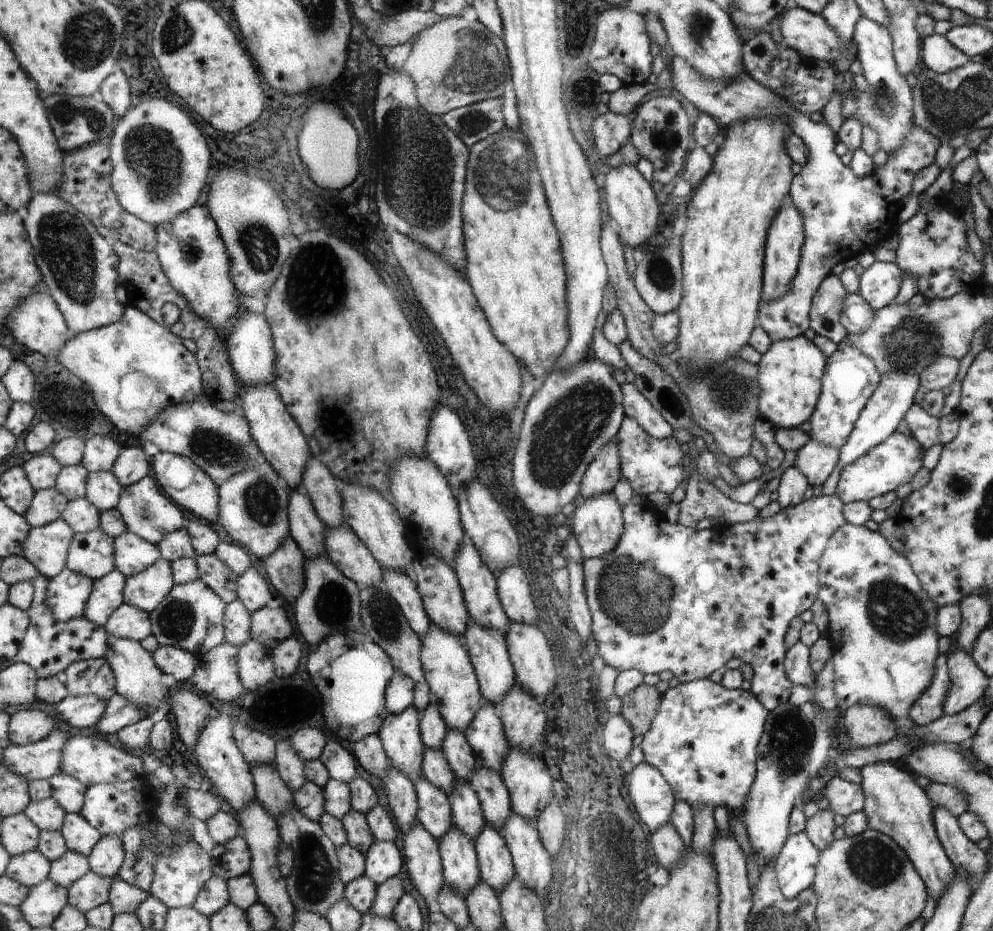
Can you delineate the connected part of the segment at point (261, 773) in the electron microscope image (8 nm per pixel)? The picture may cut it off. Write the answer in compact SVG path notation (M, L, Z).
M259 764L251 767L255 784L256 800L275 818L285 810L294 808L291 791L278 774L275 765Z

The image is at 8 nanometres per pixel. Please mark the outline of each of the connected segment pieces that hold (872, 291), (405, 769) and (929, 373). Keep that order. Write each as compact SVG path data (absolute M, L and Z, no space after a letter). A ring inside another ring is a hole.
M875 260L859 278L859 295L877 311L895 302L896 295L903 286L904 274L897 263Z
M412 705L400 714L389 714L386 722L383 723L382 730L377 732L386 756L389 758L390 766L403 772L404 776L407 776L413 785L416 780L420 780L423 777L423 760L426 745L423 743L422 733L419 731L420 722L420 713L416 712L416 708Z
M942 352L940 358L936 362L932 362L926 370L922 370L919 375L920 384L916 400L920 402L928 392L932 392L932 390L942 391L946 386L950 386L956 380L958 364L960 364L960 360L956 360L952 356L946 356Z

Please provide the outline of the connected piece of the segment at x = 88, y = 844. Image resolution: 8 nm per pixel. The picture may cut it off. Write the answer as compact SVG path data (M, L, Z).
M69 813L62 831L68 846L87 857L95 851L96 846L103 839L103 832L94 828L82 813Z

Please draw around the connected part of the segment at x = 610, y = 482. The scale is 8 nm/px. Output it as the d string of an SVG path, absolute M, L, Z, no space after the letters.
M614 438L606 446L602 446L600 452L590 462L588 470L582 477L579 498L574 500L574 504L580 506L582 502L594 496L610 494L618 484L620 477L620 456L618 456L618 444Z

